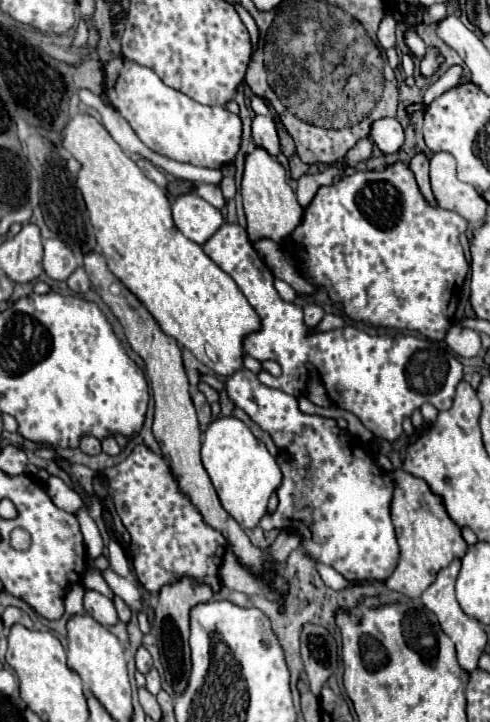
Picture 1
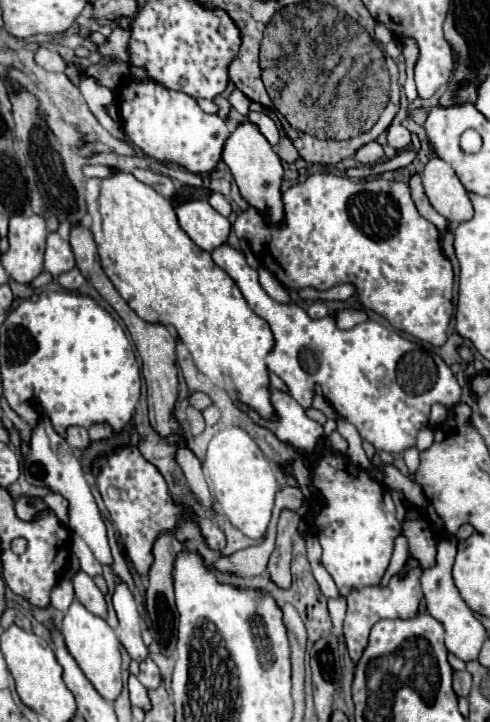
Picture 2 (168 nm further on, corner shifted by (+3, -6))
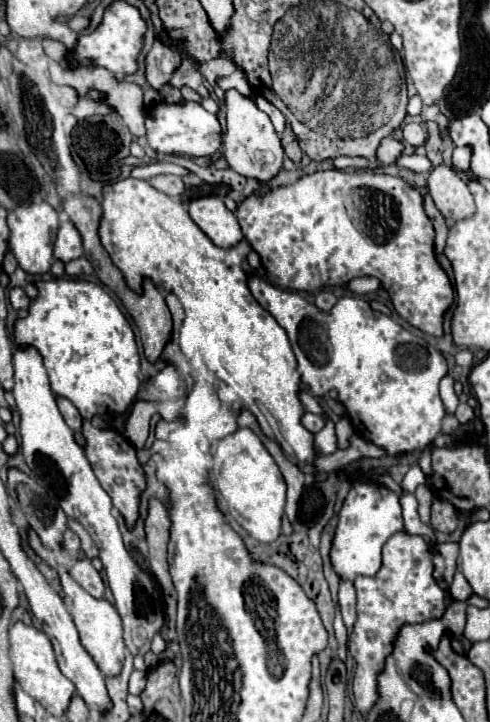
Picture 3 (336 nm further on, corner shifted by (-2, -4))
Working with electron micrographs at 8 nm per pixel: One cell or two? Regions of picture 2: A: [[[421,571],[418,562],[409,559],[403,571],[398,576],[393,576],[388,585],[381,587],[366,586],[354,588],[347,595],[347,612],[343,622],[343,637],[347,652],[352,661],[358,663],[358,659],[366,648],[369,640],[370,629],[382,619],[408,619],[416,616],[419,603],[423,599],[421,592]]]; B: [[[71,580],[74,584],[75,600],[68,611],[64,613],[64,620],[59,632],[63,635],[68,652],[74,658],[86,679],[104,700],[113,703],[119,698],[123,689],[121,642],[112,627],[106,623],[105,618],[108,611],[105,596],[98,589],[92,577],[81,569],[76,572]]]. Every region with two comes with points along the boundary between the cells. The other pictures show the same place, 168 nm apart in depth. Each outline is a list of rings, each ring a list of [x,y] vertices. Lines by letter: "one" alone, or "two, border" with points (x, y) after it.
A: one
B: two, border (75, 599), (92, 613), (104, 619)

